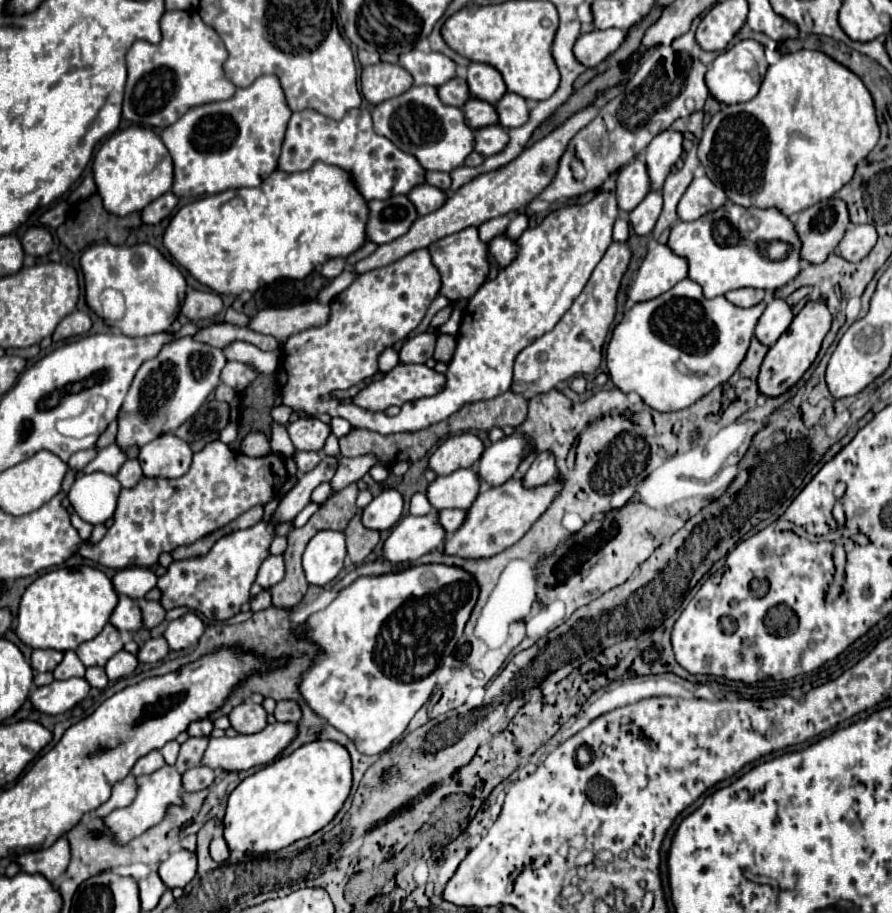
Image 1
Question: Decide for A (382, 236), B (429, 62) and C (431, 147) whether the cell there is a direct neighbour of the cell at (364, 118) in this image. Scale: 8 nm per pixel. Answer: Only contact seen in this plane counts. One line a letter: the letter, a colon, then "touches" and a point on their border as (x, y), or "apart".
A: touches (387, 198)
B: apart
C: touches (393, 143)

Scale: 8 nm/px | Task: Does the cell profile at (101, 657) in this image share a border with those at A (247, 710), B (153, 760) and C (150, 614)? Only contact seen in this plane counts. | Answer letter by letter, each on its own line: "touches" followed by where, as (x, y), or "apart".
A: apart
B: apart
C: apart

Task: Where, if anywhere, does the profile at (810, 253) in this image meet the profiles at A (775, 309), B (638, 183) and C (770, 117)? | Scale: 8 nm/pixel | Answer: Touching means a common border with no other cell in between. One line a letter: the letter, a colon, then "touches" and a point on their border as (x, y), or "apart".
A: apart
B: apart
C: touches (813, 205)

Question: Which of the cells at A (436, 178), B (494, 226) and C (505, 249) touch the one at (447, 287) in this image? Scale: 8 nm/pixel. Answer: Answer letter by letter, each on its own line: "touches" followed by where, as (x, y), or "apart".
A: apart
B: touches (479, 237)
C: touches (489, 254)

